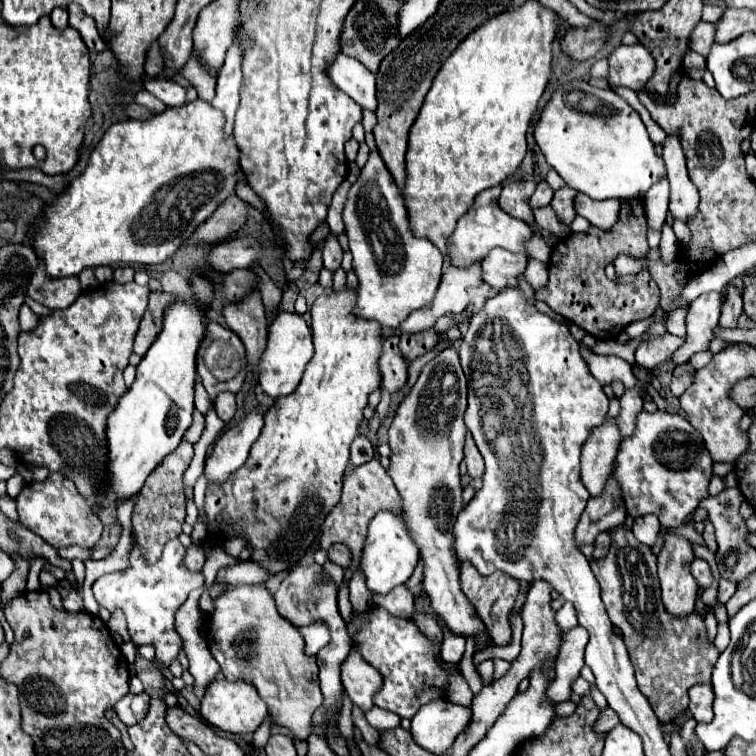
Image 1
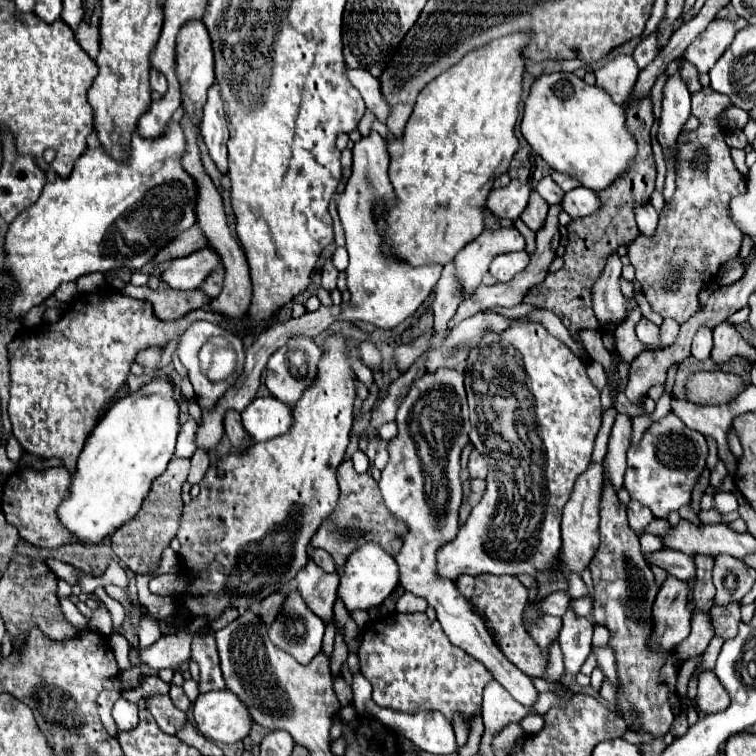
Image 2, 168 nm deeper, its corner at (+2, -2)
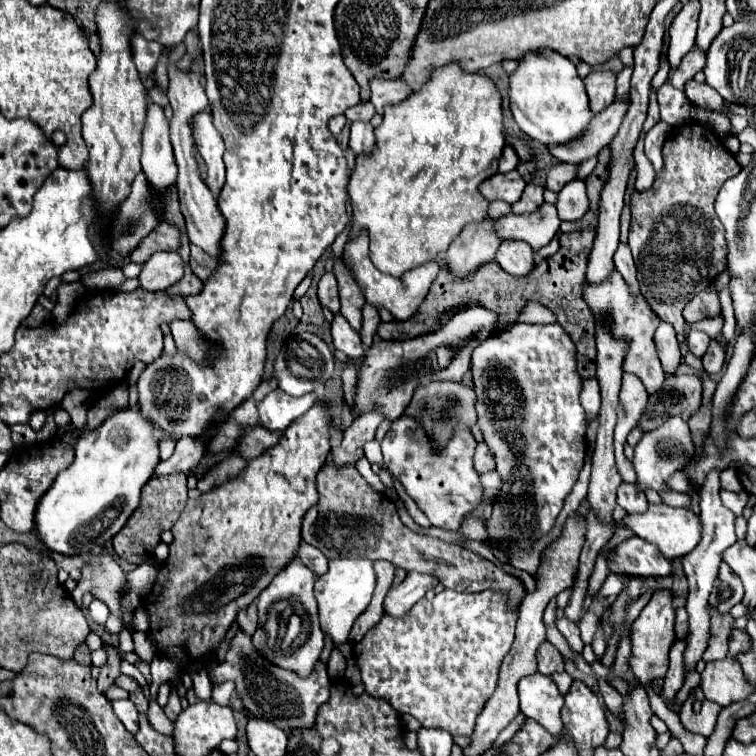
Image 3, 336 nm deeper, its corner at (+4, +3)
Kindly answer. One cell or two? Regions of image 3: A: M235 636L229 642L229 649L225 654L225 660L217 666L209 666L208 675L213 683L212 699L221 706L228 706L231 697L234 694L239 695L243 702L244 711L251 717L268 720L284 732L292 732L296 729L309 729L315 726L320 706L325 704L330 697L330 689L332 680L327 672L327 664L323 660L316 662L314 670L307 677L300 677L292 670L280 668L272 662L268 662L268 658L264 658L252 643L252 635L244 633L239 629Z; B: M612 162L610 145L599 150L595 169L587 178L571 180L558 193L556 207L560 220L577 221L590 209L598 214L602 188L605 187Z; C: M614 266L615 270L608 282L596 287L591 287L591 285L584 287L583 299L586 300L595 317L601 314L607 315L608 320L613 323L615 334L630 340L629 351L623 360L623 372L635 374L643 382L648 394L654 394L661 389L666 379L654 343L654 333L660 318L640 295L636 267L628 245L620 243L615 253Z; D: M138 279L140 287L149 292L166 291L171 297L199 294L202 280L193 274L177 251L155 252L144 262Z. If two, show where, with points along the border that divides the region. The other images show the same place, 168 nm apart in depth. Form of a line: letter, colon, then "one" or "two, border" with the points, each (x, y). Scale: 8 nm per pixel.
A: two, border (213, 684), (229, 679), (234, 683), (235, 693)
B: two, border (584, 179), (588, 206), (590, 208)
C: two, border (615, 269), (628, 290), (633, 295), (639, 295)
D: two, border (187, 266), (180, 279), (165, 290)

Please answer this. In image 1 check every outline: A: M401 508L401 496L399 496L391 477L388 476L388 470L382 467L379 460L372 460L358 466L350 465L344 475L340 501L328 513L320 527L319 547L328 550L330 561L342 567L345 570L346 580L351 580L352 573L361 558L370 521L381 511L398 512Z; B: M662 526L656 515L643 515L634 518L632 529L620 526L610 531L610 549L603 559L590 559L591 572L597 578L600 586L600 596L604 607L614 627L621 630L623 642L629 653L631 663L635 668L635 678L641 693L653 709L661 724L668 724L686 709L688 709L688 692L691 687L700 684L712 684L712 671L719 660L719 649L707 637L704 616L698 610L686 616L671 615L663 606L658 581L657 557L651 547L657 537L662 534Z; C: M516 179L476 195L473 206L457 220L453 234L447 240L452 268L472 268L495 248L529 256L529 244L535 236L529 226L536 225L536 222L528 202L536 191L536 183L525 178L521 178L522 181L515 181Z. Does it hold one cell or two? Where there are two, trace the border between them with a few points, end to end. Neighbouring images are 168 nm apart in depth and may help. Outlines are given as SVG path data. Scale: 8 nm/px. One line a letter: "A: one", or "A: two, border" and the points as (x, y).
A: two, border (327, 549), (336, 542), (342, 542), (349, 549), (351, 561), (346, 569)
B: two, border (630, 529), (633, 536), (640, 543), (646, 544), (650, 548)
C: two, border (502, 186), (497, 200), (498, 206), (529, 225)

